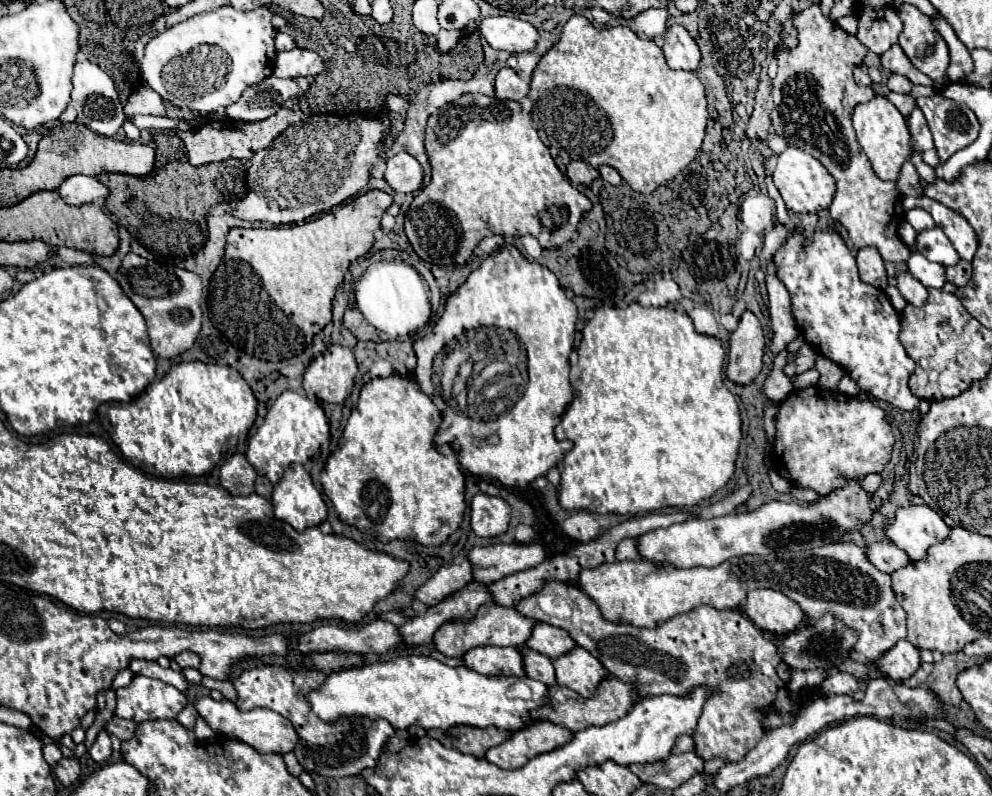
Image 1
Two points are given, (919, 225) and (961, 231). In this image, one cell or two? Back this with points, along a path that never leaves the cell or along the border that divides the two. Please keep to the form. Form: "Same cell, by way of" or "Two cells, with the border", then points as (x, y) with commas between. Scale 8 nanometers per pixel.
Two cells, with the border (905, 212), (911, 211), (911, 208), (922, 208), (924, 211), (927, 211), (932, 216), (932, 219), (934, 219), (937, 226)

